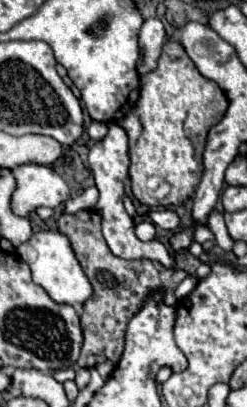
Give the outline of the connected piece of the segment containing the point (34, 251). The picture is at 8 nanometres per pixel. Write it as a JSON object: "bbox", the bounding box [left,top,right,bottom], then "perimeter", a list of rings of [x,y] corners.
{"bbox":[17,230,93,304],"perimeter":[[[41,230],[37,234],[33,234],[27,242],[23,242],[17,248],[17,254],[29,264],[31,272],[33,272],[33,282],[37,286],[41,286],[51,300],[55,300],[57,304],[83,304],[91,298],[93,294],[93,286],[87,278],[87,274],[83,272],[81,264],[77,262],[73,248],[69,246],[69,238],[65,238],[65,234],[61,232],[51,232],[51,230]]]}

